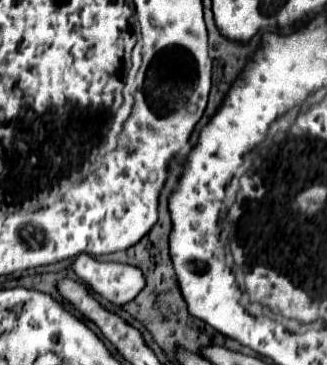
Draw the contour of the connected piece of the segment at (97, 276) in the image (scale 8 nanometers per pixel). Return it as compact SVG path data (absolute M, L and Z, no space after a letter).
M79 255L73 263L73 271L91 291L103 295L113 305L125 305L143 289L143 271L135 265L105 263L95 261L91 255Z

